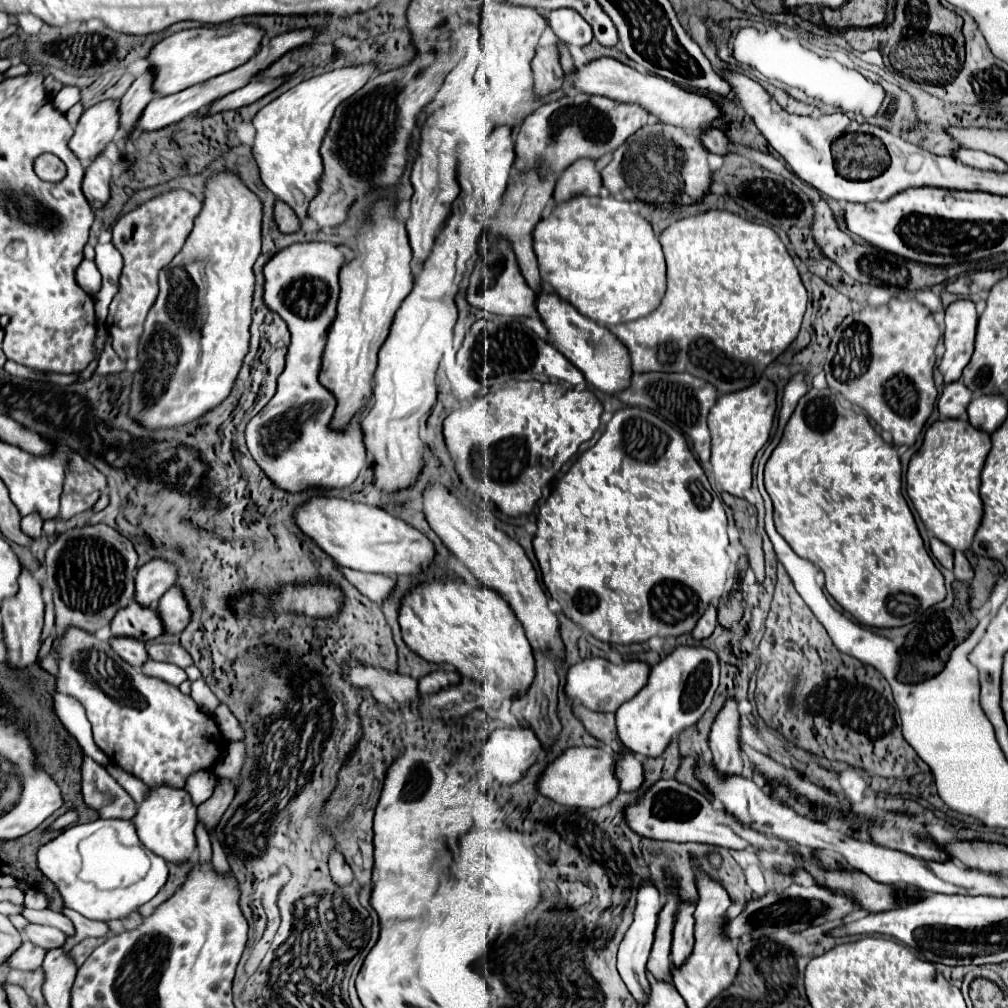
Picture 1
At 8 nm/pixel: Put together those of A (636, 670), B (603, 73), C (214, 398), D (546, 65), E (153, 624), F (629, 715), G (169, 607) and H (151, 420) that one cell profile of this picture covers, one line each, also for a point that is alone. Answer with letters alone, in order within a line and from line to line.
A
B
C H
D
E
F
G

